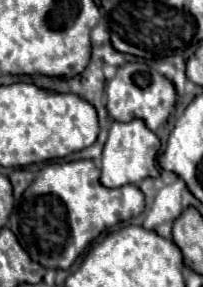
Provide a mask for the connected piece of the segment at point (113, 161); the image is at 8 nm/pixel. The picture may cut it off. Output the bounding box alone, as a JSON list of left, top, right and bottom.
[101,119,159,187]

